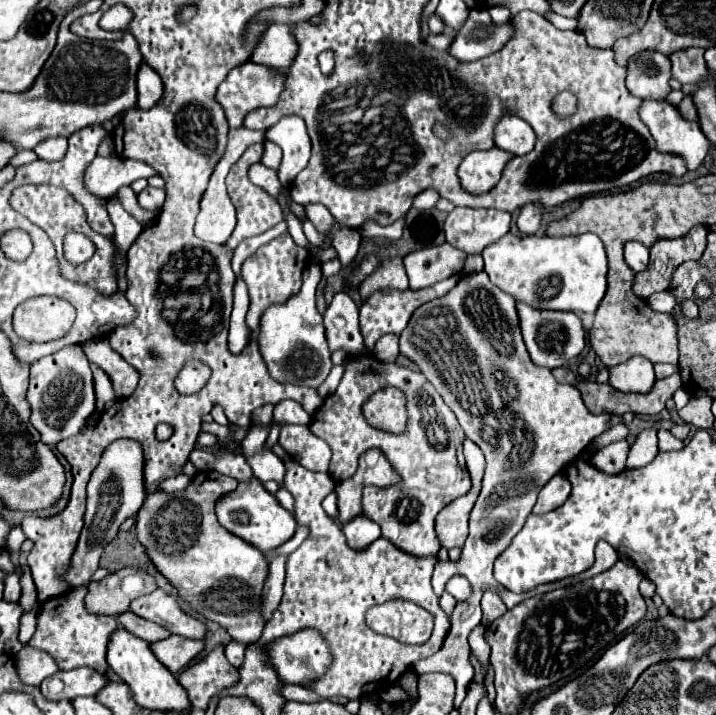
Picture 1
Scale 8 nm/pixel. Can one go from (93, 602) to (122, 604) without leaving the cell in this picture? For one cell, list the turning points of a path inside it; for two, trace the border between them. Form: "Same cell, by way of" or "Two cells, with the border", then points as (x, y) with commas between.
Same cell, by way of (108, 600)

